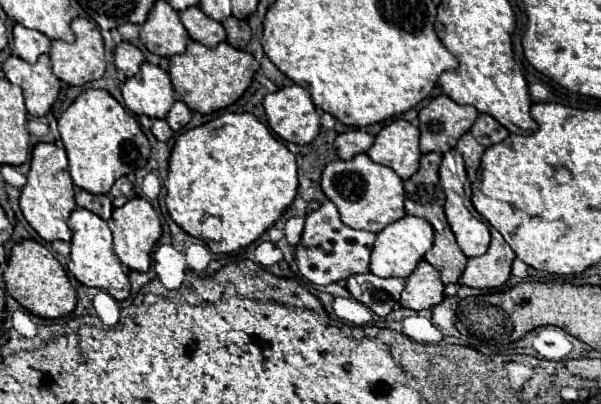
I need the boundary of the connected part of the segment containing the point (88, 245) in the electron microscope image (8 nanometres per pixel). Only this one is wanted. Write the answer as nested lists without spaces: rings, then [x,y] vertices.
[[[75,208],[67,220],[73,238],[71,238],[71,256],[69,256],[69,272],[85,286],[95,286],[111,294],[117,302],[123,302],[129,298],[129,278],[121,266],[121,260],[113,252],[113,240],[111,240],[111,230],[105,220],[101,220],[97,214],[85,210],[85,208]]]

